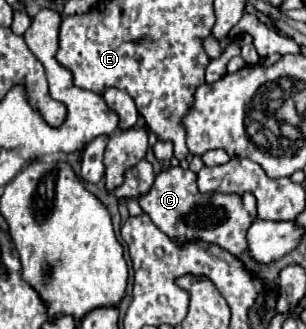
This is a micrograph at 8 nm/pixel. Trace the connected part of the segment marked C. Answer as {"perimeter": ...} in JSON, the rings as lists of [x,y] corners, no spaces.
{"perimeter":[[[170,166],[162,170],[152,188],[138,198],[138,204],[142,210],[152,218],[152,222],[172,236],[174,240],[184,240],[192,236],[200,236],[202,240],[220,244],[222,248],[228,248],[234,256],[248,250],[246,232],[256,220],[256,198],[252,194],[218,194],[218,192],[206,192],[200,194],[196,186],[196,174],[192,170],[184,170],[180,166]]]}

